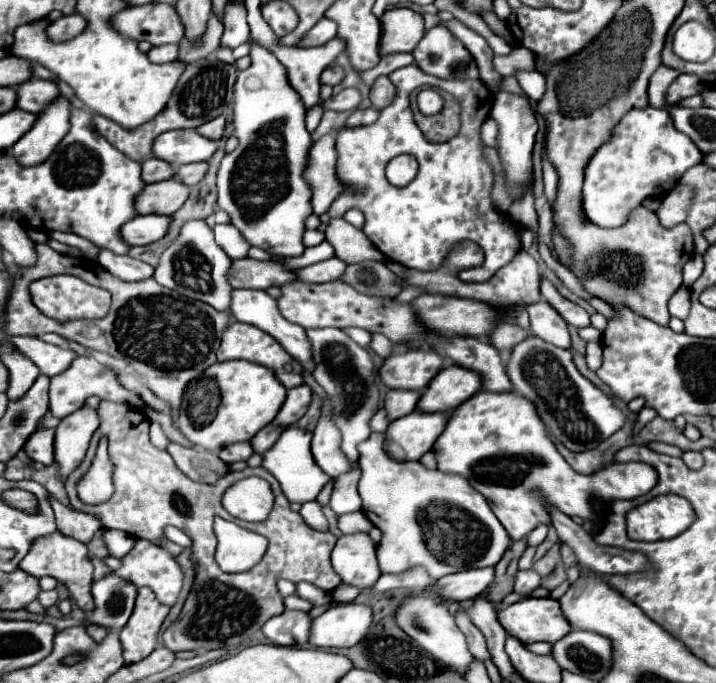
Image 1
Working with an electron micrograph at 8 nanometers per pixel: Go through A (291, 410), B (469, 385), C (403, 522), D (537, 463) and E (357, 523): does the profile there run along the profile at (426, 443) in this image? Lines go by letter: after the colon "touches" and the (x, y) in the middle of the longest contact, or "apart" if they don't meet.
A: apart
B: touches (432, 412)
C: touches (394, 458)
D: touches (442, 432)
E: apart

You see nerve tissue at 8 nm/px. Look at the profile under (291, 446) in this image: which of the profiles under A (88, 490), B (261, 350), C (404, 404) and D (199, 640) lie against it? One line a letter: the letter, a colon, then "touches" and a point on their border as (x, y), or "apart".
A: apart
B: apart
C: apart
D: touches (278, 482)

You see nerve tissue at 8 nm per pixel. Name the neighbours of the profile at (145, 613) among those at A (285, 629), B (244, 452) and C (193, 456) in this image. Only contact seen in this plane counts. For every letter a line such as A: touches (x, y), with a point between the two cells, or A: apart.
A: apart
B: apart
C: apart

